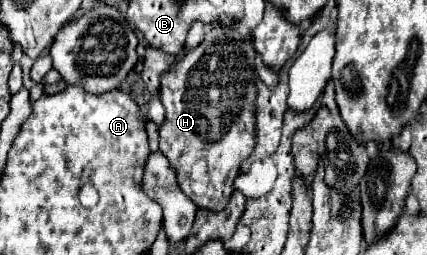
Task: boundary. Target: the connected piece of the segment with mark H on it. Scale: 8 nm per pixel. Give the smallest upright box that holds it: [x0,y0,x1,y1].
[159,18,257,212]

